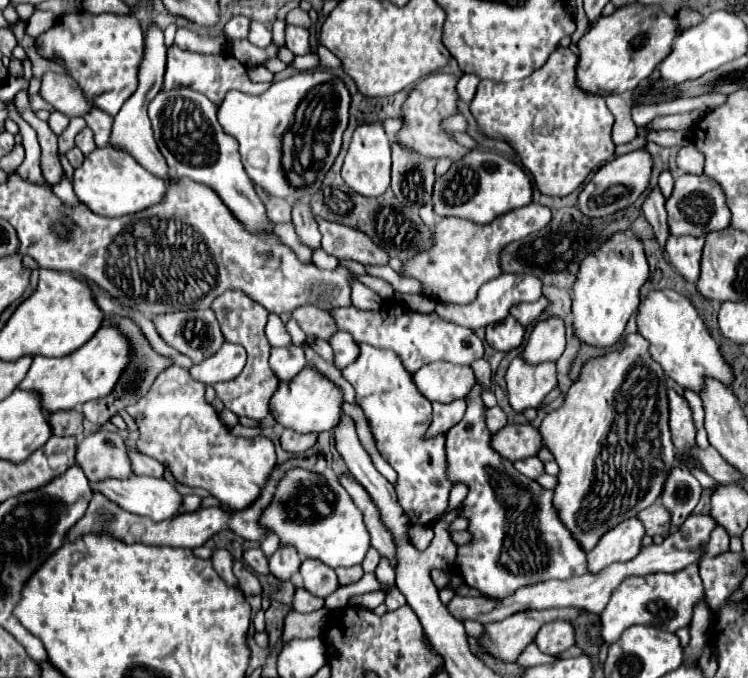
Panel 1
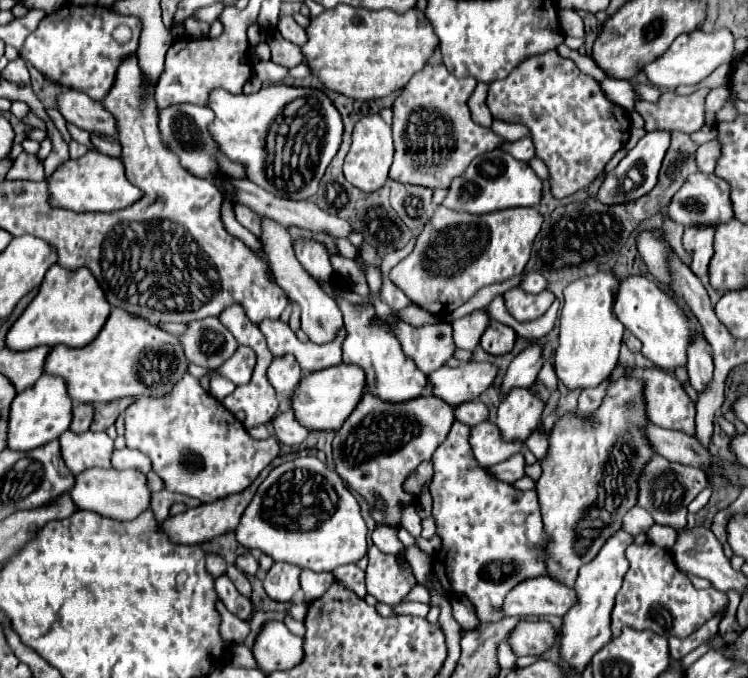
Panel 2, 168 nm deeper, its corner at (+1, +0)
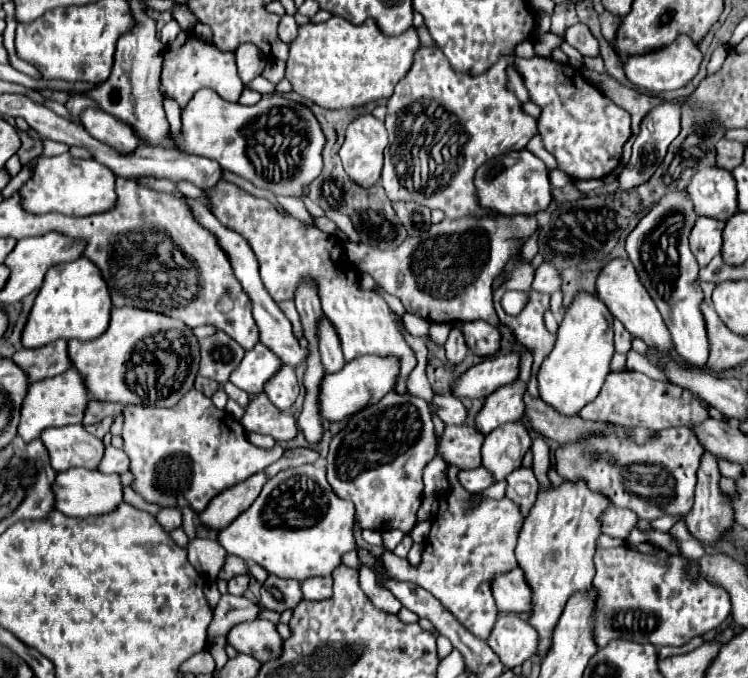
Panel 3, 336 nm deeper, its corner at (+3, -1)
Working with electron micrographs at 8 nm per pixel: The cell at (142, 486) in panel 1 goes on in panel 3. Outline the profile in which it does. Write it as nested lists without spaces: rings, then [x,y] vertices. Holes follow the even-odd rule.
[[[69,469],[63,473],[57,473],[53,483],[55,493],[55,509],[69,517],[91,517],[91,515],[105,515],[113,511],[123,501],[121,481],[119,475],[105,475],[101,471],[89,471],[89,469]]]

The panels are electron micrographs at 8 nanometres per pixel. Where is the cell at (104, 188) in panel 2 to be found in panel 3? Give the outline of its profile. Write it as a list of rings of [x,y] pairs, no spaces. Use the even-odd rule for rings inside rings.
[[[69,153],[55,157],[39,155],[31,161],[31,177],[19,189],[19,197],[21,207],[33,215],[55,211],[63,215],[87,217],[109,211],[115,205],[115,175],[95,159],[73,159]]]

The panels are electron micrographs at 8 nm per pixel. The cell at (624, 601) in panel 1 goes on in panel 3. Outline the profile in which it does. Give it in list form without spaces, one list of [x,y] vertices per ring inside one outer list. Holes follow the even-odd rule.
[[[645,543],[641,545],[641,551],[633,551],[627,545],[613,547],[613,549],[597,549],[595,551],[595,589],[597,589],[597,603],[595,603],[595,615],[593,615],[593,641],[597,647],[605,647],[611,639],[627,639],[635,643],[651,643],[653,647],[663,645],[685,645],[691,637],[705,635],[713,631],[719,623],[725,621],[725,617],[731,613],[731,601],[729,593],[723,587],[717,587],[709,583],[703,575],[697,581],[691,581],[687,577],[687,557],[675,557],[667,551]]]

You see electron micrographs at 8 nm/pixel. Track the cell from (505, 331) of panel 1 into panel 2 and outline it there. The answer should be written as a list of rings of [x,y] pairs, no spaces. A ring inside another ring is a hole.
[[[493,320],[491,326],[487,326],[485,334],[481,336],[481,346],[485,352],[489,352],[493,356],[501,356],[501,354],[511,352],[515,340],[517,340],[517,334],[511,326]]]

